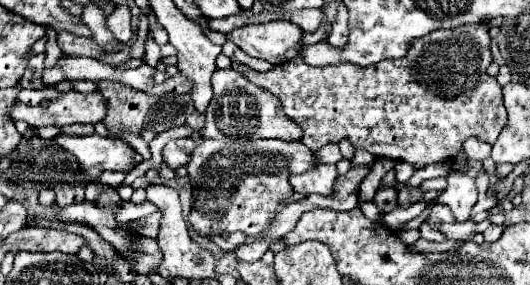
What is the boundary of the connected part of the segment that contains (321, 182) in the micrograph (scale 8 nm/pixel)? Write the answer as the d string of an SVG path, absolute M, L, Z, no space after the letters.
M317 165L311 171L305 171L301 175L291 175L291 185L295 193L307 197L311 193L319 195L333 195L333 185L337 181L337 165Z

